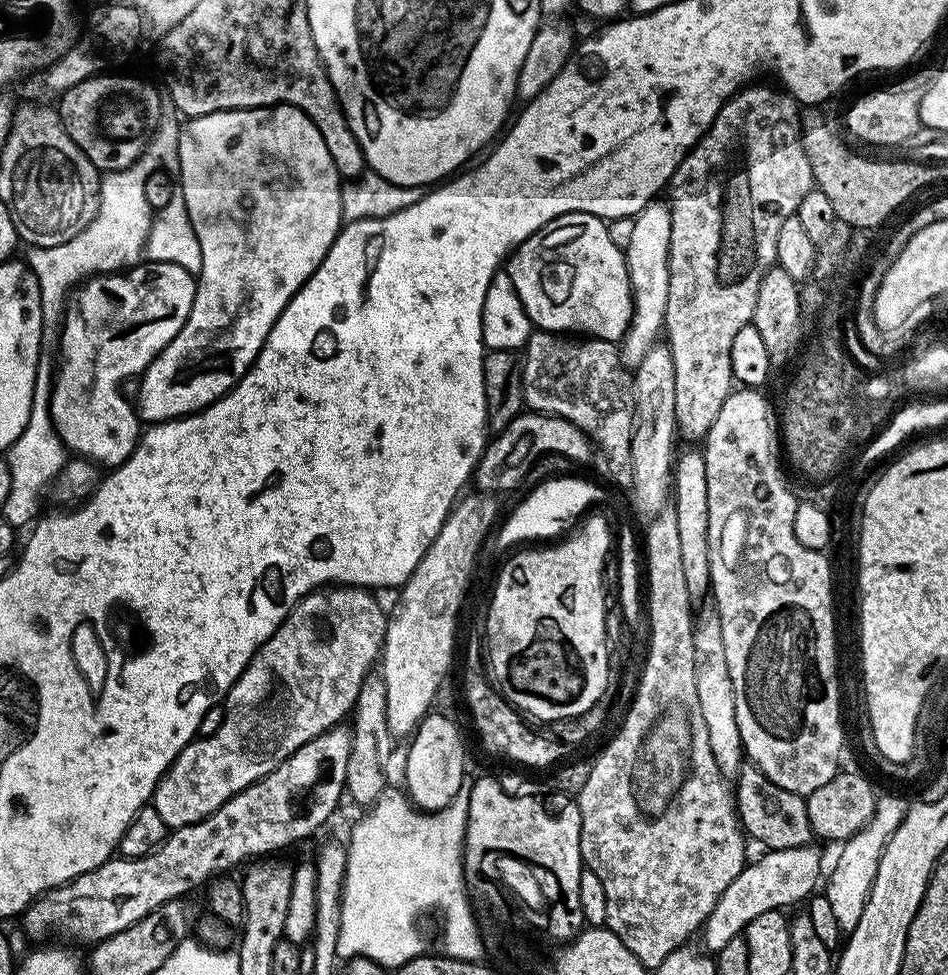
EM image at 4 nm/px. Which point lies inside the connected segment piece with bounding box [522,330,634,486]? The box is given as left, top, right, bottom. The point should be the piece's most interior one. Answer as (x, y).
(578, 379)

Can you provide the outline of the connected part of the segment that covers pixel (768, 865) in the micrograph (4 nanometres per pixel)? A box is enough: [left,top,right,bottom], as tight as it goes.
[702,846,822,953]

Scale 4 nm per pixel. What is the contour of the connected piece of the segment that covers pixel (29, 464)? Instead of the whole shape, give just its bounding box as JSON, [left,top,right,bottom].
[2,367,66,530]

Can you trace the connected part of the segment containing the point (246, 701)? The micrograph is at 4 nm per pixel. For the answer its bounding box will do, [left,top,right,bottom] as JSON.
[150,586,389,829]

